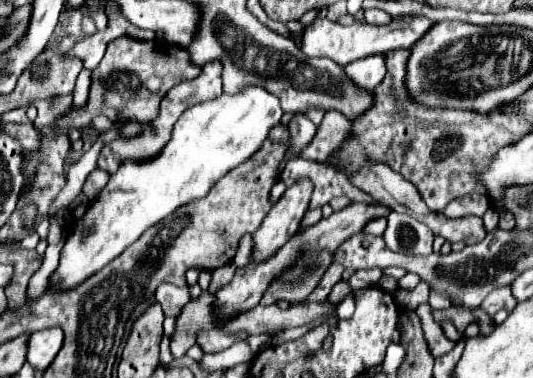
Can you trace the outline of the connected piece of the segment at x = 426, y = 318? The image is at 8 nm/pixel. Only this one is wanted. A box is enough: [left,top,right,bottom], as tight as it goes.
[416,304,454,356]

